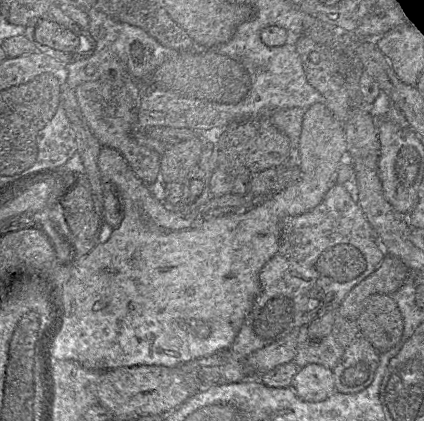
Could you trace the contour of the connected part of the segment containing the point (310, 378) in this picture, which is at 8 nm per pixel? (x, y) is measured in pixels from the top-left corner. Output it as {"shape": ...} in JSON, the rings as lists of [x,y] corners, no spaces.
{"shape":[[[307,364],[299,370],[290,386],[306,401],[323,401],[336,391],[334,371],[321,364]]]}

